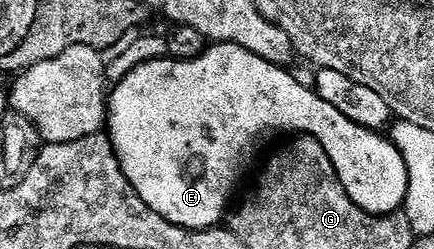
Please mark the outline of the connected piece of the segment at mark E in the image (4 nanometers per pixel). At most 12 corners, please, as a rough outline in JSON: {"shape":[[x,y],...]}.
{"shape":[[238,44],[116,81],[109,141],[167,222],[218,227],[276,132],[404,209],[392,139]]}

